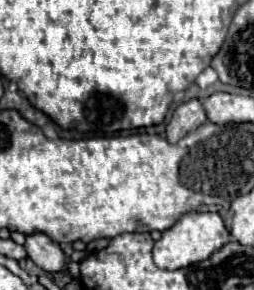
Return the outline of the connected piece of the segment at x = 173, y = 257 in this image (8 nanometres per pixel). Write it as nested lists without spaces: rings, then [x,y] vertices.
[[[185,213],[173,227],[161,233],[161,239],[153,247],[153,261],[161,269],[181,269],[191,263],[207,259],[215,249],[229,241],[229,231],[223,225],[219,213]]]

